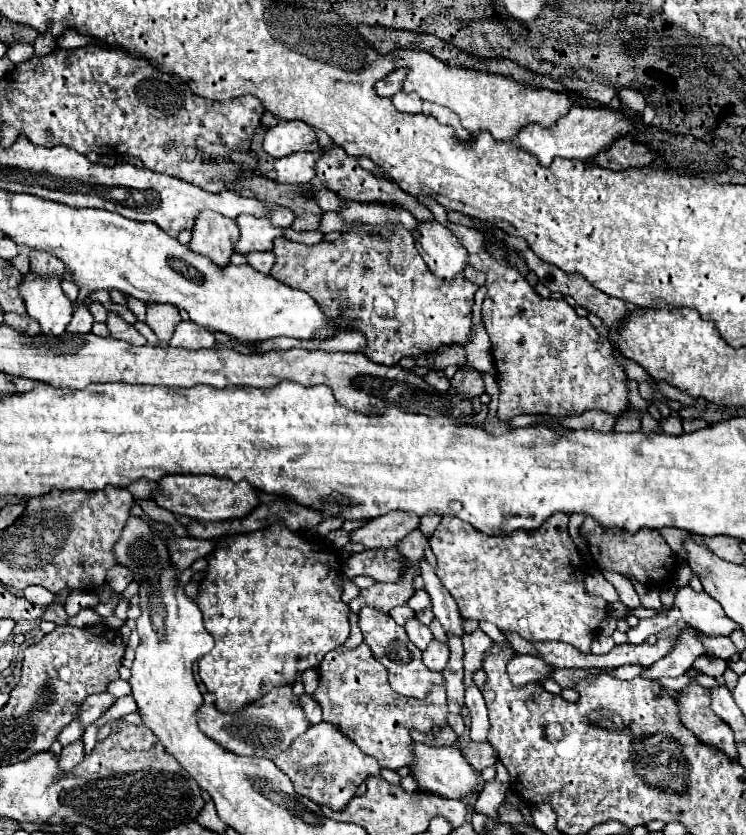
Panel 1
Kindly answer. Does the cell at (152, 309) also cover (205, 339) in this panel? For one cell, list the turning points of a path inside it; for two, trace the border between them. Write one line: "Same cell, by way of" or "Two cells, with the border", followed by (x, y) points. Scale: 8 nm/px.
Two cells, with the border (169, 343), (171, 341), (171, 338), (173, 337), (175, 328), (179, 325), (179, 322), (182, 321)

